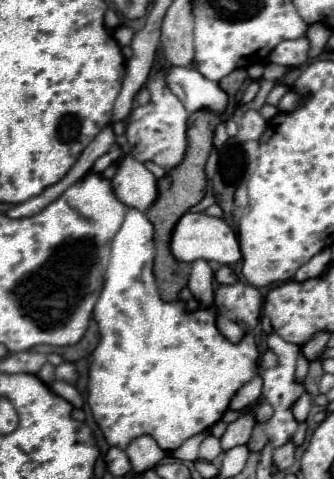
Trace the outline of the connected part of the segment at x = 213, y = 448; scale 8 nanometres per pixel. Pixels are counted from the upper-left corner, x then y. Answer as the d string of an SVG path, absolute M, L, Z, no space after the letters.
M207 435L199 447L199 459L205 459L205 461L213 461L217 455L221 453L221 443L217 437L213 435Z

